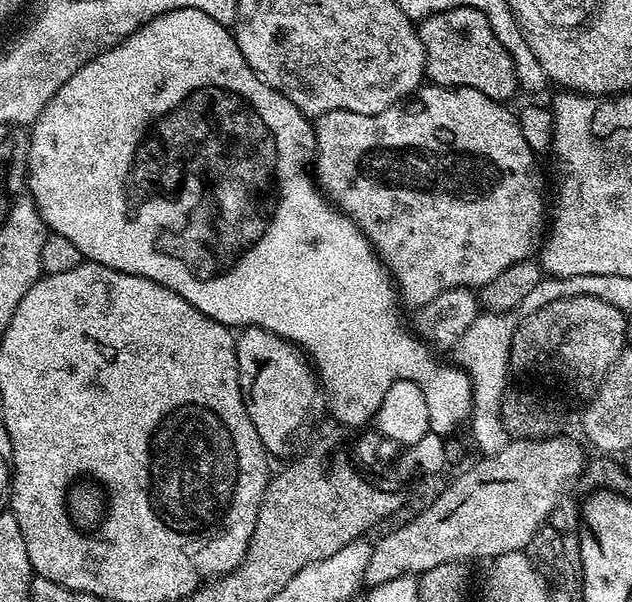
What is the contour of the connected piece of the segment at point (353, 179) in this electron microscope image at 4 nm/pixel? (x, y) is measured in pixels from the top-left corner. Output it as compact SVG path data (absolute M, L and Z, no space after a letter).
M423 84L410 95L402 99L396 106L384 108L384 112L361 114L360 112L344 112L333 110L321 114L314 122L314 145L316 157L312 163L316 182L327 198L358 225L358 229L370 239L374 253L388 267L390 277L397 289L399 299L407 307L417 308L428 304L428 300L436 300L440 292L451 290L457 286L481 288L486 286L504 268L517 262L533 259L539 253L544 241L544 231L548 226L548 202L546 206L546 178L542 175L539 155L528 148L528 143L520 133L517 113L509 105L484 96L484 92L476 92L472 88L452 86L435 86Z

